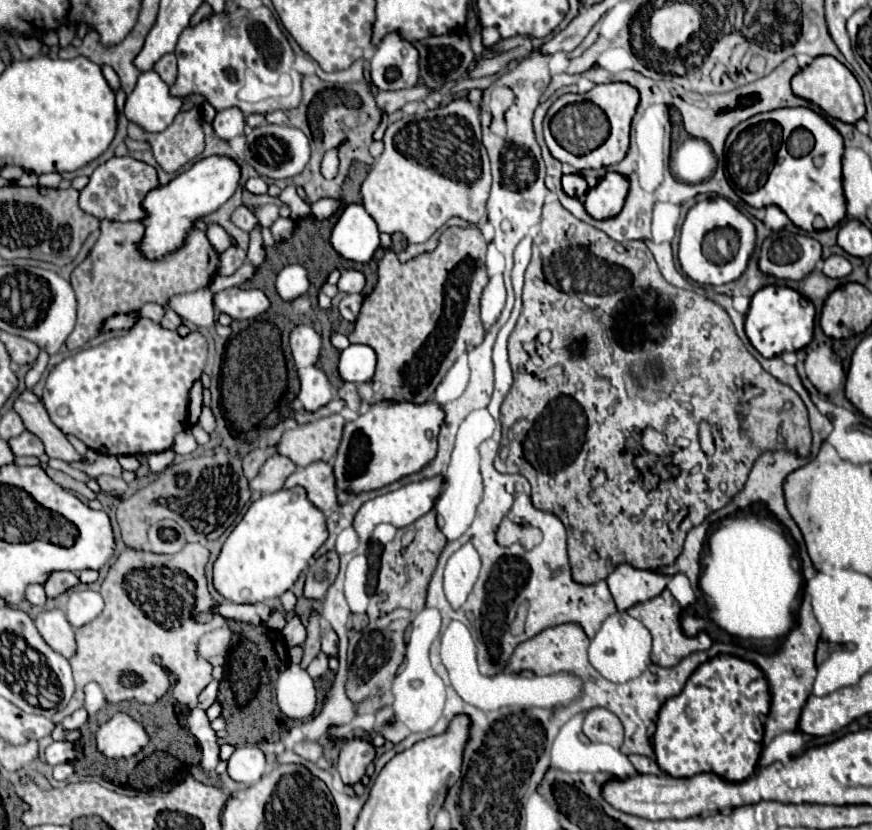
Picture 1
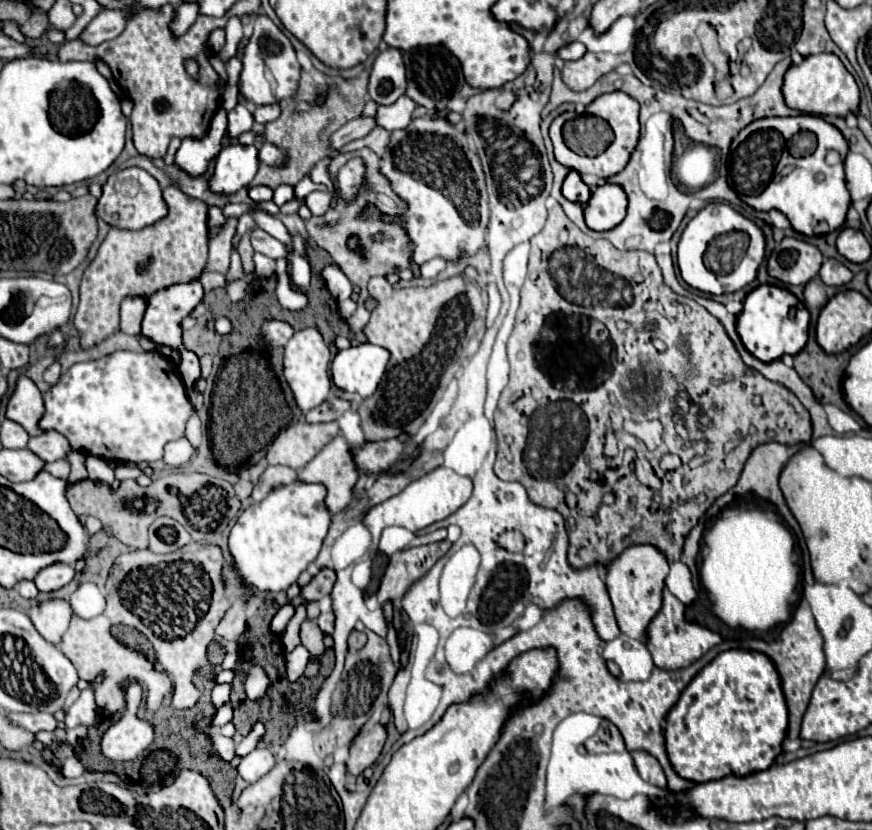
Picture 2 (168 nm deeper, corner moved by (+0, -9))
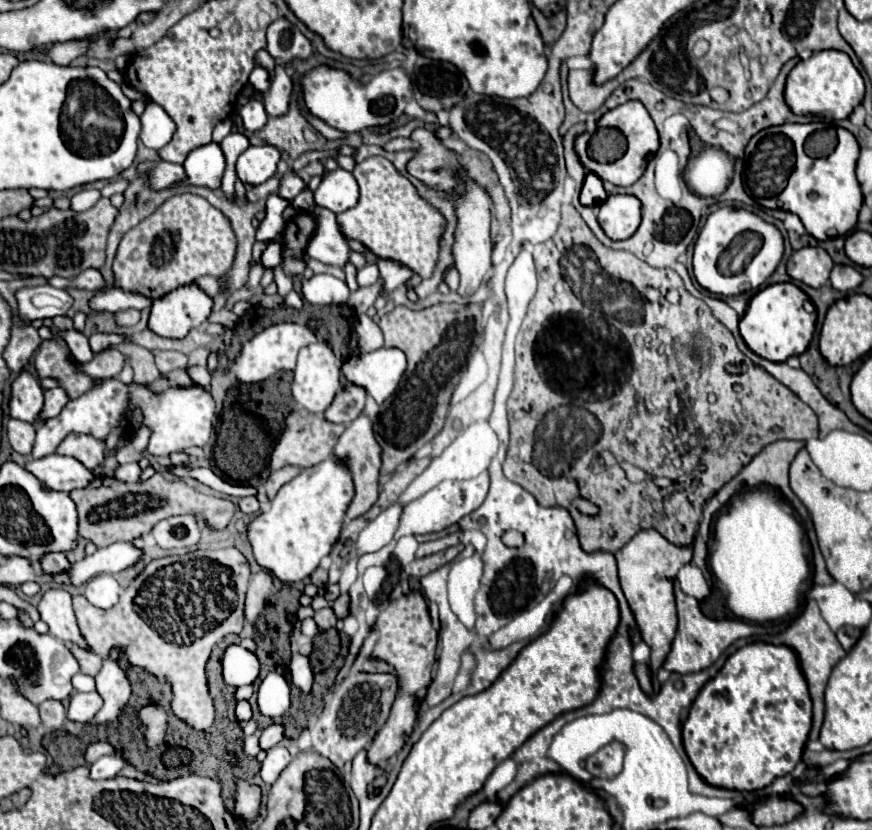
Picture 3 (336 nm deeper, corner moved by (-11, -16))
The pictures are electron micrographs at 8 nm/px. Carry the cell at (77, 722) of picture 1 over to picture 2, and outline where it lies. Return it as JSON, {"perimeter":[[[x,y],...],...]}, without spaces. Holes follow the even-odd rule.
{"perimeter":[[[91,689],[81,691],[79,701],[75,705],[71,705],[65,715],[65,725],[67,725],[67,729],[73,729],[77,725],[91,727],[91,725],[95,725],[95,721],[97,721],[97,705],[93,701],[93,691]]]}

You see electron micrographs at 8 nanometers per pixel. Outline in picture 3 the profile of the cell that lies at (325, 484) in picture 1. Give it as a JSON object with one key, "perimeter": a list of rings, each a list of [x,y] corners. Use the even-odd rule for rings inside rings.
{"perimeter":[[[360,414],[346,430],[344,434],[338,438],[338,444],[334,448],[334,454],[340,456],[342,460],[348,460],[348,468],[352,472],[354,478],[354,486],[356,486],[356,494],[352,504],[348,506],[346,516],[348,518],[358,518],[364,512],[368,512],[372,508],[372,504],[378,500],[378,470],[380,470],[380,454],[382,448],[374,438],[374,430],[372,430],[372,420],[366,414]]]}

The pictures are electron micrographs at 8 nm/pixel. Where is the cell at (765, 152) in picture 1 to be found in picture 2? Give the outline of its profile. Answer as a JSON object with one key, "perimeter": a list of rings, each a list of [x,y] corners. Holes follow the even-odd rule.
{"perimeter":[[[797,115],[797,117],[767,117],[757,119],[747,125],[731,143],[729,153],[729,177],[739,199],[757,211],[781,211],[791,227],[811,237],[813,227],[819,221],[827,221],[829,229],[835,231],[845,223],[849,209],[849,191],[845,187],[843,159],[847,155],[847,141],[841,131],[817,115]],[[809,131],[817,137],[815,153],[807,157],[791,157],[787,151],[787,139],[793,135]],[[829,151],[839,153],[839,163],[829,165],[825,161]]]}

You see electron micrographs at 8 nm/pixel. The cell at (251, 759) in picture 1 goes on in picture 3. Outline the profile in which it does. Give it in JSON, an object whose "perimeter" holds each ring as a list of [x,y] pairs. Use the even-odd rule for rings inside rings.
{"perimeter":[[[274,746],[268,750],[266,760],[262,762],[262,770],[260,776],[266,784],[274,784],[276,778],[280,776],[280,772],[290,764],[290,752],[284,746]]]}

